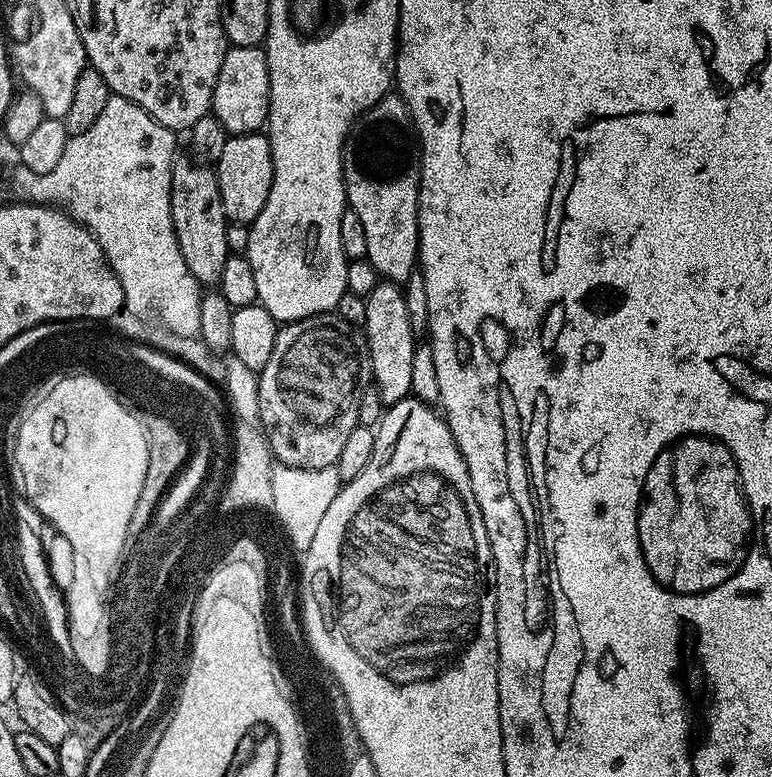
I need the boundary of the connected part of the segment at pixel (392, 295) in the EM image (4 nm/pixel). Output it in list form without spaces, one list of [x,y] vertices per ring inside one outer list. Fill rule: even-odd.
[[[377,282],[366,298],[366,322],[362,325],[364,337],[368,339],[370,362],[372,363],[372,384],[374,392],[380,395],[384,406],[409,399],[410,362],[414,358],[417,337],[410,330],[410,314],[406,314],[406,298],[401,285],[391,282]]]

